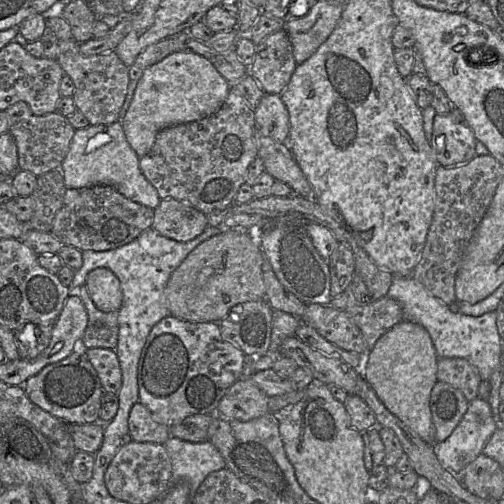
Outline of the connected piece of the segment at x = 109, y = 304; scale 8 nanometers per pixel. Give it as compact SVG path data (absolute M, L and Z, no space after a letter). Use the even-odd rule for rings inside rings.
M98 267L90 271L85 286L100 311L119 311L122 304L121 285L118 277L110 269Z

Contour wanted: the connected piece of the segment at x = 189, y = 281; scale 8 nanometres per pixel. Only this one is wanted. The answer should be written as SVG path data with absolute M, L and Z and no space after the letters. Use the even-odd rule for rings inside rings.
M228 229L227 231L224 231L216 236L213 236L203 241L187 255L187 257L182 261L182 263L171 274L164 290L165 300L170 315L179 318L183 321L188 321L192 323L219 323L223 318L225 318L229 314L230 310L236 305L240 305L250 301L265 300L266 292L262 272L264 254L262 252L261 246L258 244L256 239L252 239L246 231L247 229Z

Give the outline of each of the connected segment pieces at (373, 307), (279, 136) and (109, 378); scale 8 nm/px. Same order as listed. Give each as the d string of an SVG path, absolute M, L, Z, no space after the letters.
M389 296L347 308L345 312L360 329L366 343L366 352L370 352L382 335L403 320L401 305Z
M266 94L254 109L257 129L279 143L287 143L290 119L287 107L276 94Z
M91 348L85 354L95 368L104 392L118 394L122 385L122 373L116 351Z

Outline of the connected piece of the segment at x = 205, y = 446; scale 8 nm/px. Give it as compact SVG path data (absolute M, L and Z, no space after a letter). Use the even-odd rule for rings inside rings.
M170 436L164 447L172 464L170 488L179 482L186 482L191 500L210 473L226 468L223 457L209 441L192 443Z

